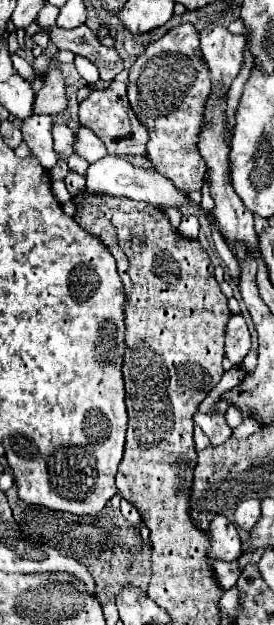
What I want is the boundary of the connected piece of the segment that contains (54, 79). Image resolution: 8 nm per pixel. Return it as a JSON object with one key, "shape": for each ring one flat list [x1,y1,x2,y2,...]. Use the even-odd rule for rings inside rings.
{"shape":[[52,56,50,58,50,72,46,74,46,84,42,90,36,92,34,96,34,106,32,106,32,112,34,114,48,114,48,116,54,116,58,112,62,112,66,108,66,92,64,92,64,78,60,74,58,68,54,68,54,62,56,58]]}

